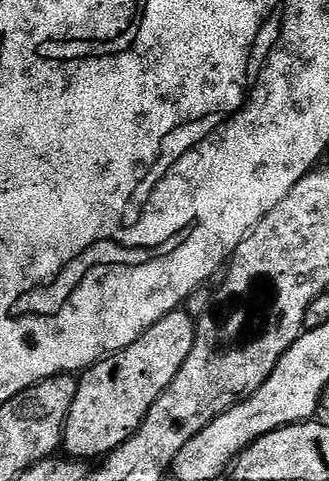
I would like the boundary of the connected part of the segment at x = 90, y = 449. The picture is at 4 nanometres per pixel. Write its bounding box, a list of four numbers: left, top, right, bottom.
[63,308,197,460]

